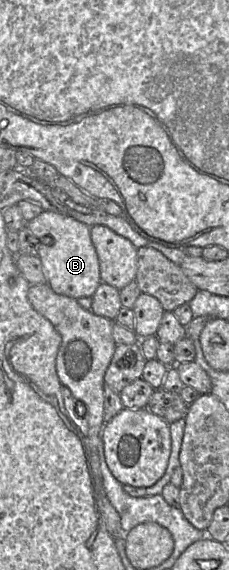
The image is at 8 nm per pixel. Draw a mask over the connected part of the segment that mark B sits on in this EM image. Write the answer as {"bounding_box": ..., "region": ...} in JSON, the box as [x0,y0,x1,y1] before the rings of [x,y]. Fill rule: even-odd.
{"bounding_box":[27,211,101,299],"region":[[[42,211],[27,223],[28,229],[38,240],[37,256],[44,270],[46,283],[61,295],[78,299],[92,297],[101,283],[99,259],[90,236],[90,226],[69,215]],[[50,236],[52,243],[45,245],[42,238]]]}

